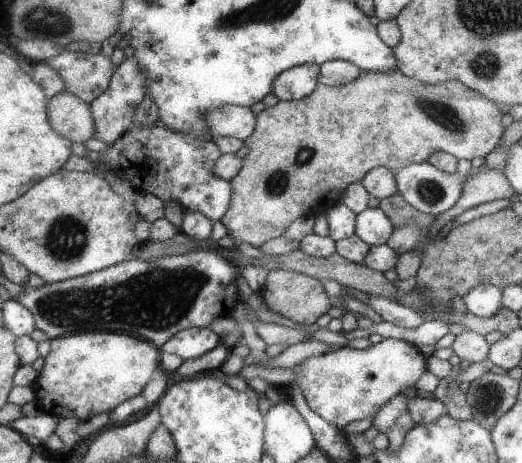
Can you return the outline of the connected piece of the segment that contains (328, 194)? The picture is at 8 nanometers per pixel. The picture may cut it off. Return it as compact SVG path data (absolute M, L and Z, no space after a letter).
M401 70L393 73L376 73L373 71L364 71L364 73L342 87L330 87L319 83L315 92L302 98L301 100L281 101L279 100L275 106L266 107L258 114L258 123L256 130L249 138L246 138L245 144L248 148L248 154L245 157L241 172L232 178L234 197L231 201L231 208L227 212L226 217L221 221L227 228L227 232L241 242L247 242L256 248L261 248L266 242L281 237L285 231L302 216L314 214L319 216L321 212L327 212L334 202L342 202L343 196L347 189L354 182L363 180L363 177L370 172L371 169L377 167L387 167L394 171L401 171L412 162L422 163L430 159L431 154L439 151L454 154L458 159L465 158L473 160L477 157L487 157L492 149L497 145L502 135L503 126L501 125L501 107L499 104L491 102L484 94L478 90L463 84L461 81L445 81L442 83L429 84L419 79L403 74Z

